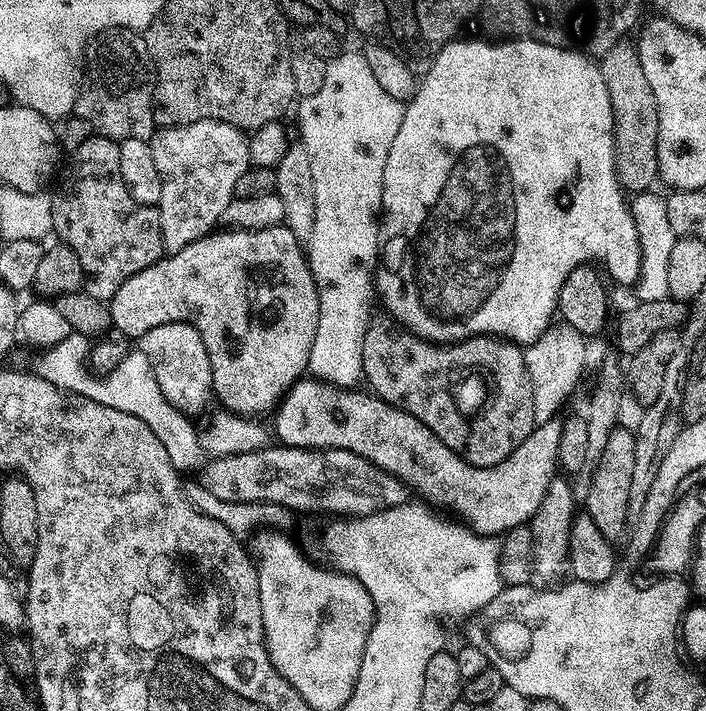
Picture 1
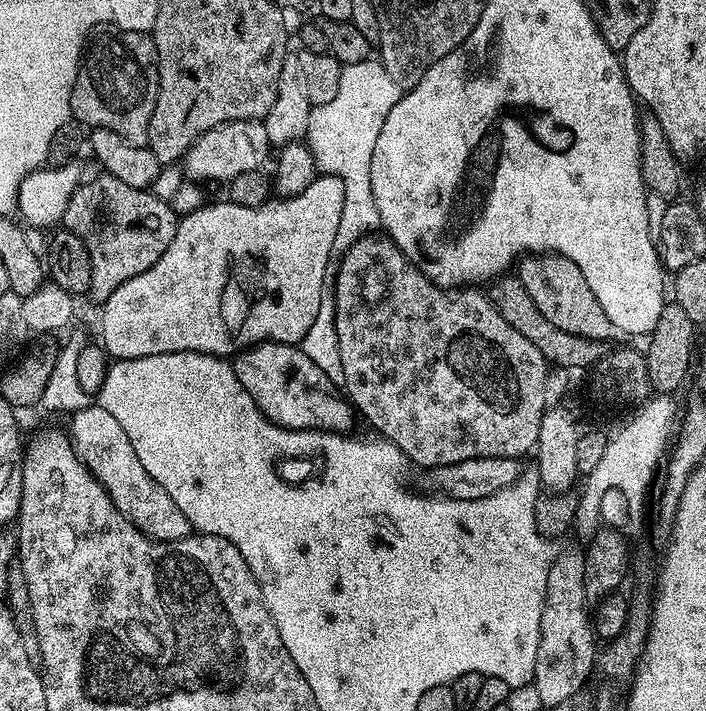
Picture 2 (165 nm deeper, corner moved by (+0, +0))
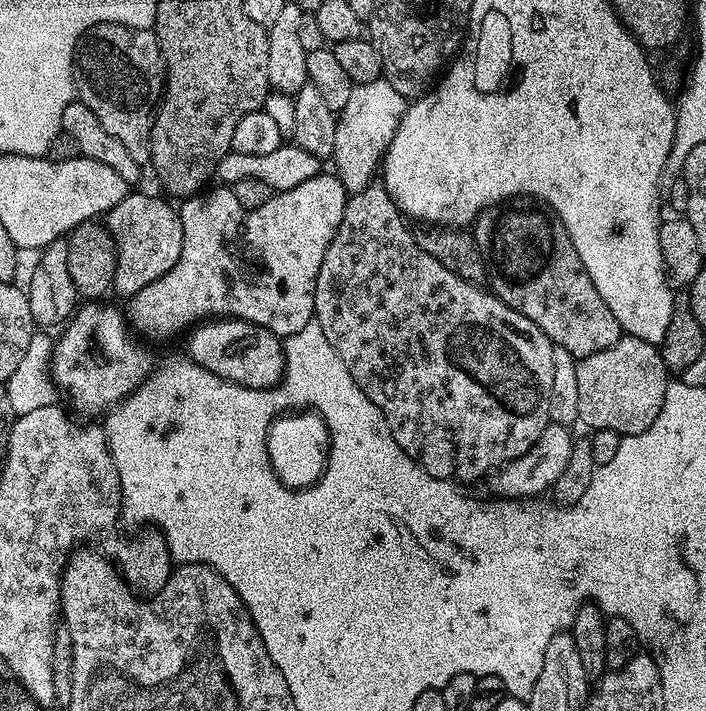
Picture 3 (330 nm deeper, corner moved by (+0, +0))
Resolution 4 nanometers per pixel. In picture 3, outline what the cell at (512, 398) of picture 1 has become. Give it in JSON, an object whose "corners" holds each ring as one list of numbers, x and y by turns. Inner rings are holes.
{"corners":[[373,182,362,190,351,193,344,207,342,222,326,250,326,258,322,258,322,266,318,270,316,289,314,290,314,322,322,326,324,338,338,350,341,364,346,365,354,382,382,410,386,422,390,426,392,436,402,446,402,450,416,461,420,467,426,469,432,476,439,480,476,480,479,476,487,477,489,474,502,467,503,464,514,462,542,438,550,423,550,385,554,378,553,343,530,318,518,314,510,306,506,306,491,291,485,290,479,284,471,284,463,280,457,272,446,270,438,258,430,258,422,246,418,246,415,235,406,225,405,217,384,189,383,183]]}

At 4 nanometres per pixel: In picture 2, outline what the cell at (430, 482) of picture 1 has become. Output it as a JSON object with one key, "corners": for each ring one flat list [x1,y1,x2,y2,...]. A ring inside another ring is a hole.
{"corners":[[265,340,263,344,253,344,239,353,234,367,238,382,246,386,246,394,254,398,260,413,278,426,294,430,320,428,323,432,341,434,351,429,348,428,354,417,351,403,337,385,337,389,332,385,333,377,322,371,299,346]]}

